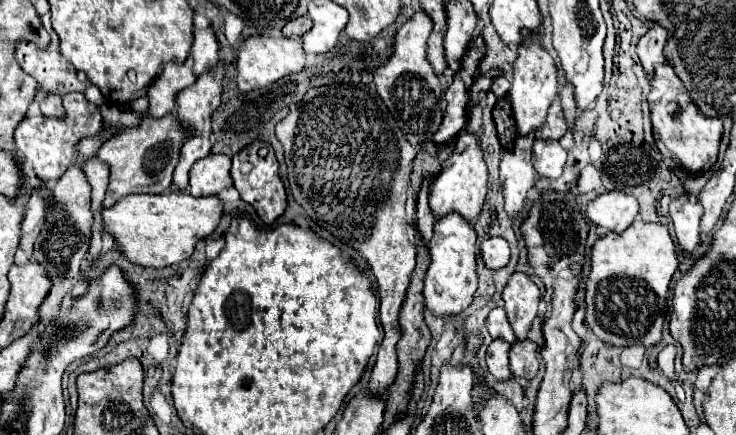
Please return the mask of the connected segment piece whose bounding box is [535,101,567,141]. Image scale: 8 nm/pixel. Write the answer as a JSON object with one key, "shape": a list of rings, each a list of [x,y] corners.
{"shape":[[[553,101],[549,107],[549,115],[543,127],[539,127],[539,131],[535,131],[537,139],[553,139],[559,141],[563,137],[563,133],[567,131],[565,125],[565,117],[563,117],[563,109],[559,105],[559,101]]]}

